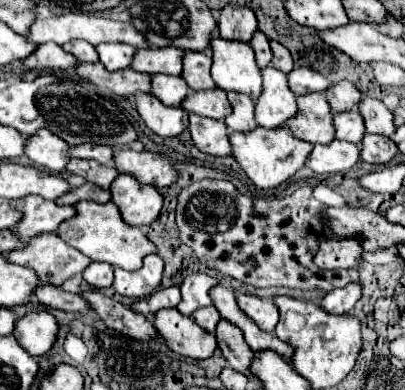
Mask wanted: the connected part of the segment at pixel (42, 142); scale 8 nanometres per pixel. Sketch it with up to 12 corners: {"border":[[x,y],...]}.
{"border":[[37,130],[25,156],[37,166],[61,172],[69,146],[49,130]]}

